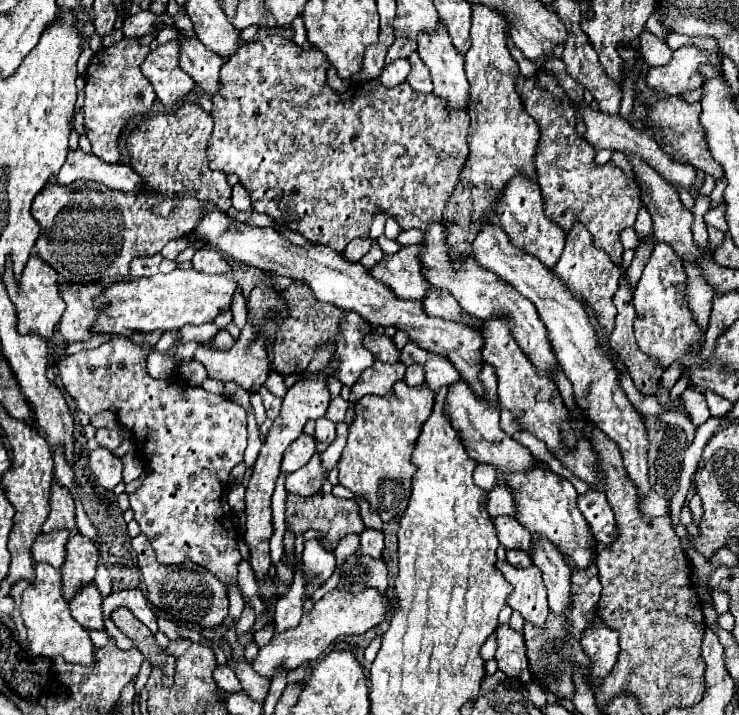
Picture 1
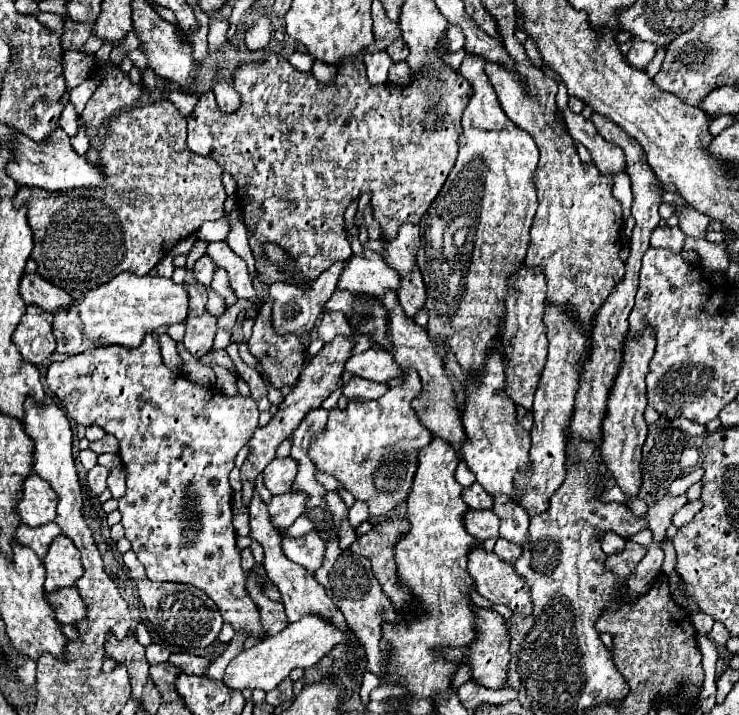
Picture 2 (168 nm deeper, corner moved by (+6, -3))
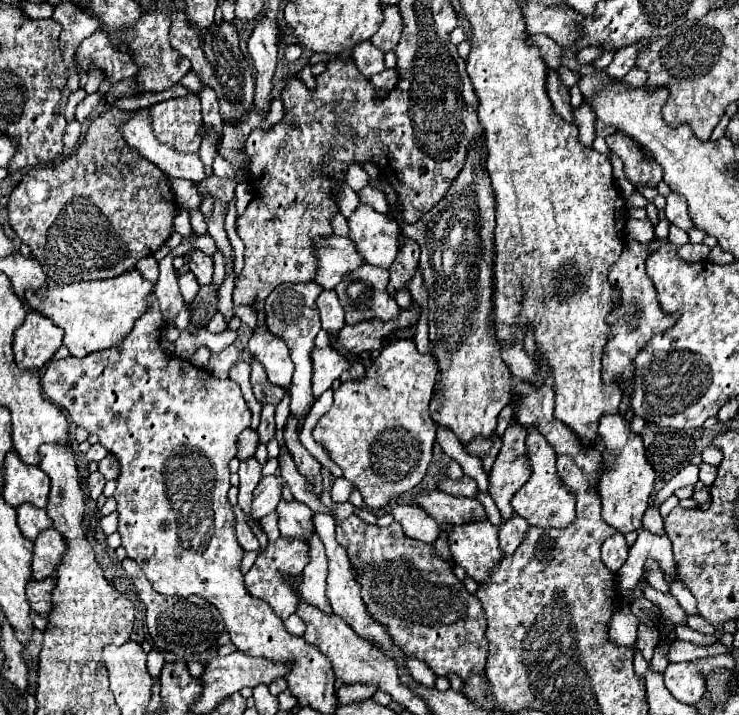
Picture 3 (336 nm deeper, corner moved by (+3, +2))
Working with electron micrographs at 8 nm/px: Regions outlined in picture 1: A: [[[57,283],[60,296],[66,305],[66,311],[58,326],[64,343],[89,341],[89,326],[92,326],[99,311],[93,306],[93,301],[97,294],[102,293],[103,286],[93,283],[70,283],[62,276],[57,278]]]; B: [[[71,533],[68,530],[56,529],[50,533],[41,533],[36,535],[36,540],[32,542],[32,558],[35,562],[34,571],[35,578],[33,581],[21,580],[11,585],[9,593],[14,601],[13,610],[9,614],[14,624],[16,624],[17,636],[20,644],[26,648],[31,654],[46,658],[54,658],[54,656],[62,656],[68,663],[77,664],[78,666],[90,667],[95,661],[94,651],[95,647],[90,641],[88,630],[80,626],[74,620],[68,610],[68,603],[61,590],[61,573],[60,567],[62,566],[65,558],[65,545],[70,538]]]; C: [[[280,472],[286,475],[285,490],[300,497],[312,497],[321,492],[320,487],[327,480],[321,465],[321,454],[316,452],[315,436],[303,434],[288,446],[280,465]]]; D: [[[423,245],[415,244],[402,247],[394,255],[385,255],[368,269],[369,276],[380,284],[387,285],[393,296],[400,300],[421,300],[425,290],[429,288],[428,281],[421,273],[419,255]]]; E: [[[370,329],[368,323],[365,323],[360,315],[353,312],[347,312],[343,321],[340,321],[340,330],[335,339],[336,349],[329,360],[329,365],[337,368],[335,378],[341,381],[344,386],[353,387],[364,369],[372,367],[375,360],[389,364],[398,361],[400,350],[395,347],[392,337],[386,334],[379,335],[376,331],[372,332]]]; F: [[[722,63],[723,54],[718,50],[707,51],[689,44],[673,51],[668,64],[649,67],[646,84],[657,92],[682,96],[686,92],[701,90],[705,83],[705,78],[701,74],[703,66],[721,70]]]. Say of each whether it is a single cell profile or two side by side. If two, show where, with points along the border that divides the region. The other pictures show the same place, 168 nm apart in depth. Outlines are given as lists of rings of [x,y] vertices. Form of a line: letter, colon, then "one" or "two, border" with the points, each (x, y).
A: one
B: two, border (35, 562), (47, 562), (58, 570)
C: two, border (315, 451), (302, 466), (287, 476)
D: one
E: two, border (371, 332), (362, 341), (375, 359)
F: one

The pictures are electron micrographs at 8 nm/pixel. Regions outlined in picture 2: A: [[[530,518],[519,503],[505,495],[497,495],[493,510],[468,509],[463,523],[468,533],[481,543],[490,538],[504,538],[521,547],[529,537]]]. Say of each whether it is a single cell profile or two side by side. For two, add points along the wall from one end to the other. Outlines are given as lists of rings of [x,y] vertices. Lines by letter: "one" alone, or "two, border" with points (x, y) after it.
A: two, border (493, 510), (493, 513), (500, 521), (498, 533), (501, 537)

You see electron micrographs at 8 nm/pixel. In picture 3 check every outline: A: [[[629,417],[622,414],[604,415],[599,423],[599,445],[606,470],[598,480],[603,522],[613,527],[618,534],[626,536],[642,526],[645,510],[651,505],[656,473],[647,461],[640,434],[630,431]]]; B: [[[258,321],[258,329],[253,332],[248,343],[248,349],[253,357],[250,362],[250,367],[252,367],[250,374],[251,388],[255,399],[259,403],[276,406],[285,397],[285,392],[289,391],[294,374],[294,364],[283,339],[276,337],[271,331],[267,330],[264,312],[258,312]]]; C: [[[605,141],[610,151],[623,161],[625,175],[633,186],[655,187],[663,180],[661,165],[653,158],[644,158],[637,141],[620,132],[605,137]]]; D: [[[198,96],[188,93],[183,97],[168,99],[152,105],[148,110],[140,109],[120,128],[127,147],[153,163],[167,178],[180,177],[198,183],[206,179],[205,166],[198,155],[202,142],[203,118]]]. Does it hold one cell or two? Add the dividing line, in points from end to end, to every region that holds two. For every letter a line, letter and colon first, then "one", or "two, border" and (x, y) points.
A: one
B: two, border (253, 358), (261, 364), (266, 377), (285, 391)
C: one
D: two, border (148, 109), (153, 134), (161, 142), (183, 152), (197, 152)

